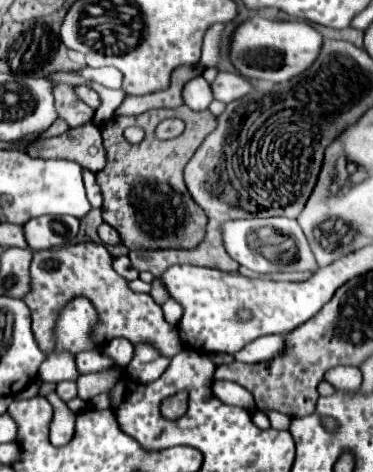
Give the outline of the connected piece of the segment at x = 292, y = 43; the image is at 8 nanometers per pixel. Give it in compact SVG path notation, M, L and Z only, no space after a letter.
M252 17L244 21L232 41L232 57L236 69L248 79L266 79L272 83L284 83L304 73L320 55L324 37L318 29L304 21L270 21L264 17Z

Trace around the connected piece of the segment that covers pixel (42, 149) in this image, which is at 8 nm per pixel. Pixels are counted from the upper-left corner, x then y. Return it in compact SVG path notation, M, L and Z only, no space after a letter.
M86 123L66 131L52 139L38 139L28 147L30 157L40 159L68 159L76 161L92 173L100 173L106 167L106 151L102 147L100 129L94 123Z

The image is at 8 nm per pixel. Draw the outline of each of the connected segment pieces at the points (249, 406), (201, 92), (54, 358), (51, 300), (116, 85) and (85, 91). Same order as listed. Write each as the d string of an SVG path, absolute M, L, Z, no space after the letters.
M214 381L212 383L212 389L216 393L216 397L220 397L220 401L228 403L228 405L238 405L238 407L244 407L246 411L252 413L252 409L256 409L254 405L254 399L252 395L240 387L238 383L232 383L232 381Z
M198 75L194 79L190 79L184 87L184 103L194 109L194 111L204 111L210 107L210 103L214 101L214 95L212 95L212 87L210 83Z
M54 353L50 355L40 371L38 371L38 377L42 381L52 381L52 383L60 383L60 381L76 381L78 379L78 369L76 369L76 363L74 363L74 357L68 355L68 353Z
M78 243L64 245L60 249L36 251L30 265L30 291L24 297L26 305L32 311L32 331L36 341L44 351L52 347L52 331L56 313L74 297L84 295L92 299L94 307L100 313L100 325L96 327L96 339L104 347L114 337L126 337L132 343L150 341L160 353L174 357L180 349L178 329L172 327L162 313L162 307L154 303L154 299L146 293L134 293L128 287L128 281L122 275L116 275L112 267L112 255L102 243Z
M86 67L86 69L80 69L80 71L74 71L74 75L80 75L86 81L92 81L92 83L100 83L108 89L120 89L122 87L122 75L114 67L104 67L104 69Z
M76 87L76 93L78 93L78 97L86 103L86 105L90 105L92 109L98 109L100 107L100 95L94 91L94 89L90 89L90 87Z

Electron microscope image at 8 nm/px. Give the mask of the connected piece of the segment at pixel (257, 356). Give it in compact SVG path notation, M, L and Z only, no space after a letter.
M266 335L248 343L242 351L234 355L242 363L266 363L280 357L286 351L286 339L282 335Z

